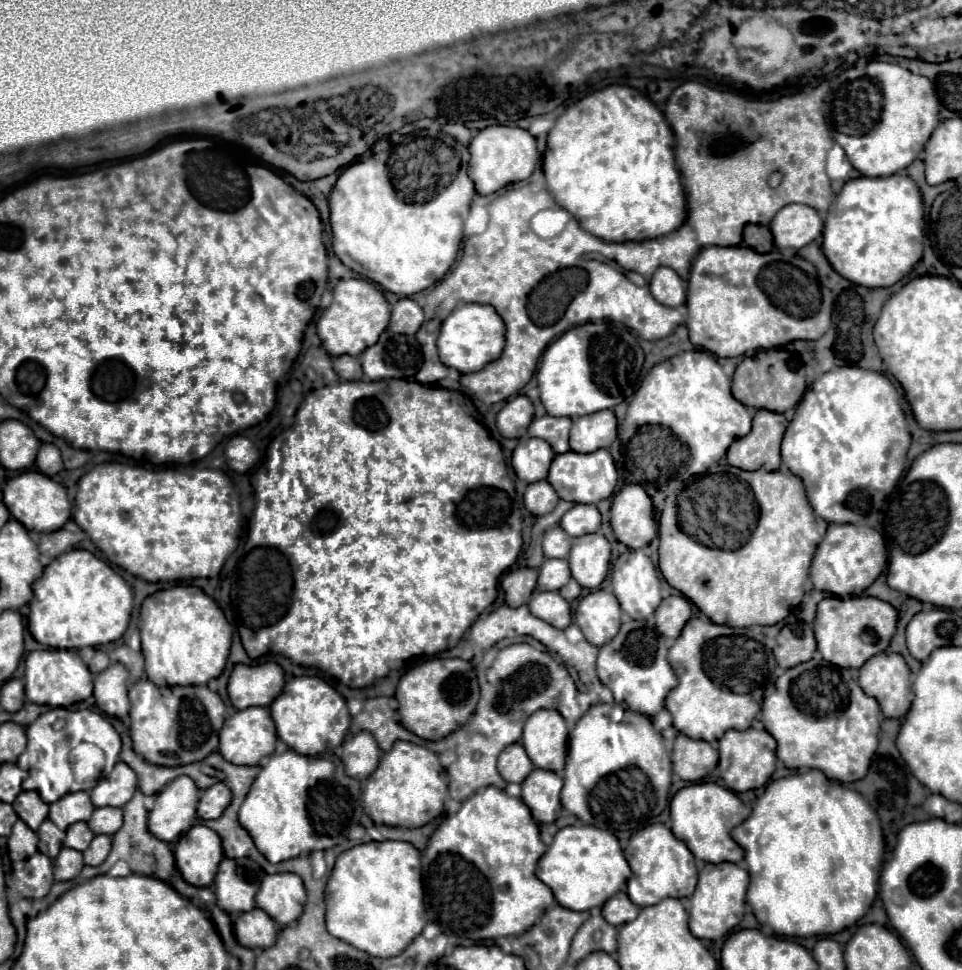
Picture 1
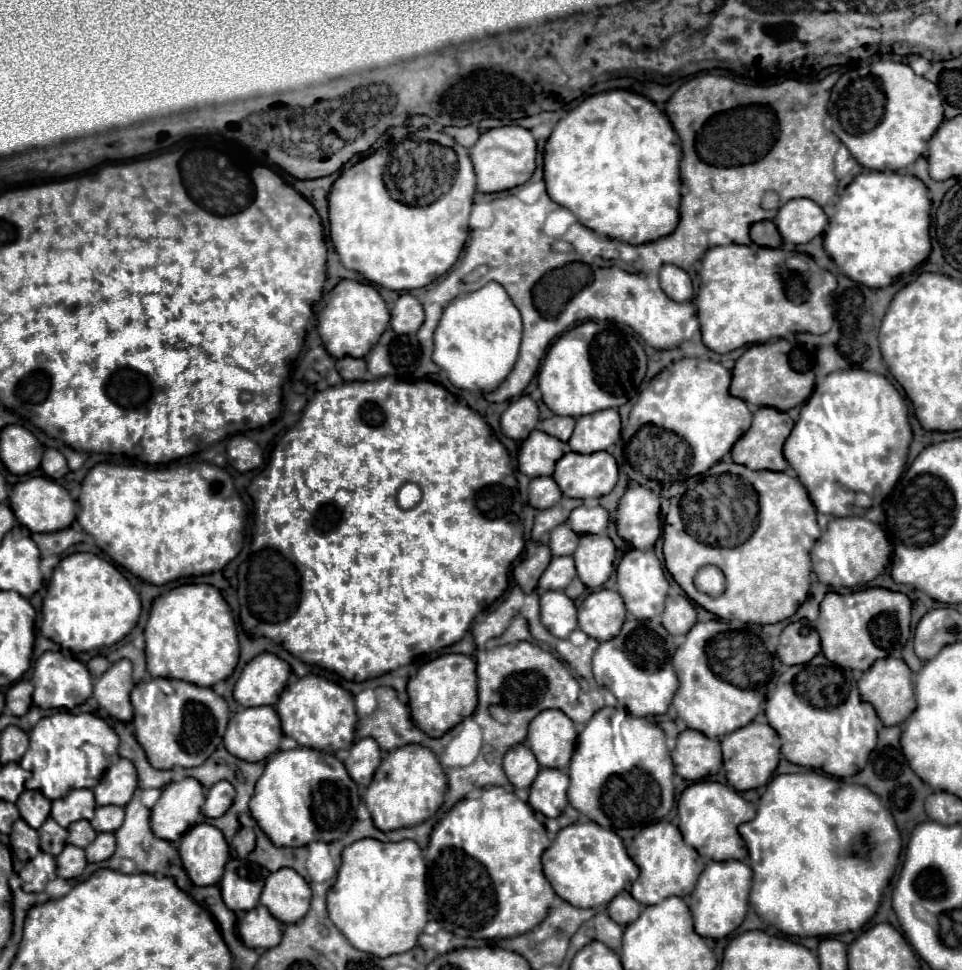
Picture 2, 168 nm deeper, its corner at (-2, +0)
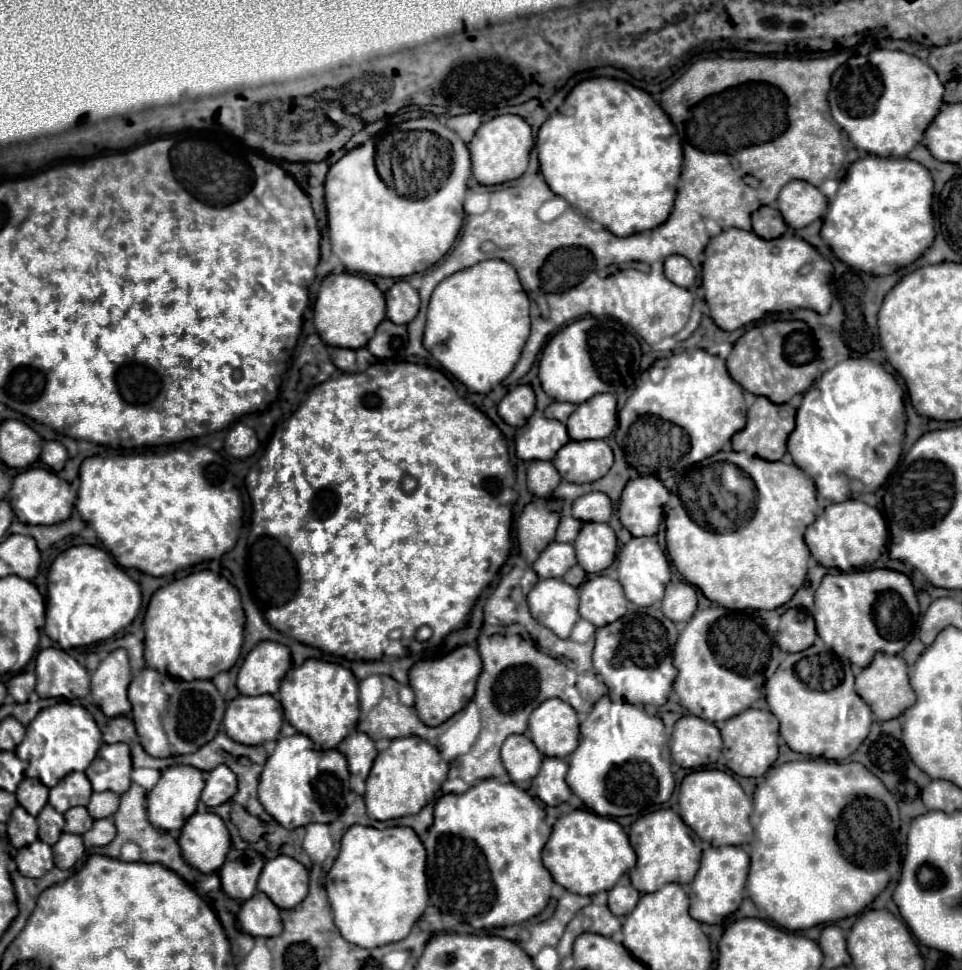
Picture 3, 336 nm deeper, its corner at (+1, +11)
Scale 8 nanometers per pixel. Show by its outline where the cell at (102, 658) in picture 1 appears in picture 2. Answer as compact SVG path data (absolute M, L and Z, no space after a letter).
M96 655L96 657L92 657L90 661L88 661L88 669L90 669L90 673L92 673L92 677L100 677L106 669L108 669L108 659L106 657L102 657L102 655Z

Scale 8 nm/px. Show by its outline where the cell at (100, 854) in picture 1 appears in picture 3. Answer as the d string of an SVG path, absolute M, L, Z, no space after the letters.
M113 818L95 820L95 822L93 822L93 828L91 828L87 834L83 834L85 848L107 846L113 838L115 838L115 824L113 824Z

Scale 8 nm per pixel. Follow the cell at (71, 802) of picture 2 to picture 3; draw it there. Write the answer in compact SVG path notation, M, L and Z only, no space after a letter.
M75 772L75 774L67 774L63 782L59 782L55 788L49 790L49 804L55 806L59 814L65 814L69 808L87 806L91 794L93 790L85 772Z

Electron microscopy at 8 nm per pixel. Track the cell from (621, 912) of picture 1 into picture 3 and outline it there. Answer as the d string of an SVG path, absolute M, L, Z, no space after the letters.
M625 874L625 876L615 884L615 888L609 890L609 910L611 910L615 916L623 918L623 916L627 916L627 914L637 906L639 898L641 898L641 894L631 886L629 876Z

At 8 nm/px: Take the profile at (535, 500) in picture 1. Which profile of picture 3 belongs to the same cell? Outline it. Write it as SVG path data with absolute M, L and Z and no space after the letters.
M535 460L527 468L527 488L535 496L549 496L561 482L559 472L555 470L553 462Z

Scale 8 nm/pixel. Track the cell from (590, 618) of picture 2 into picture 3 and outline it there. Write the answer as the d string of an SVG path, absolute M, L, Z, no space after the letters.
M595 576L579 586L579 614L595 626L607 626L627 612L623 586L609 576Z

